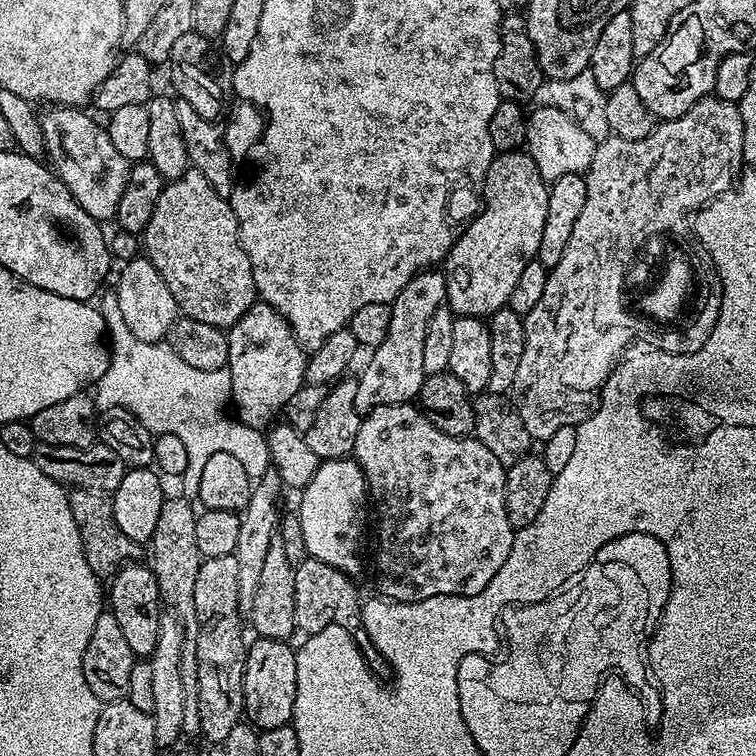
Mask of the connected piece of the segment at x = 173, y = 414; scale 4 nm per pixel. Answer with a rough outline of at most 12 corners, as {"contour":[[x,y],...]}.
{"contour":[[115,291],[97,409],[130,410],[186,445],[189,489],[213,454],[253,478],[267,435],[230,412],[227,367],[194,369],[134,338]]}

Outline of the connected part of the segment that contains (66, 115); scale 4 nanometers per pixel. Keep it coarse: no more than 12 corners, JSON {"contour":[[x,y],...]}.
{"contour":[[79,107],[39,121],[51,167],[86,214],[111,221],[129,160]]}

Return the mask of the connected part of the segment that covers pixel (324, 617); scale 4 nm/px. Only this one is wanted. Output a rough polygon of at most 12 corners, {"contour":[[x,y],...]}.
{"contour":[[326,562],[295,565],[294,622],[304,634],[353,627],[362,596]]}

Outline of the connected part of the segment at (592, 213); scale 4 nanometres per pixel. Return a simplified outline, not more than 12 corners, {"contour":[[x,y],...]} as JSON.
{"contour":[[715,94],[609,135],[510,396],[533,441],[575,428],[629,347],[620,268],[733,187]]}

